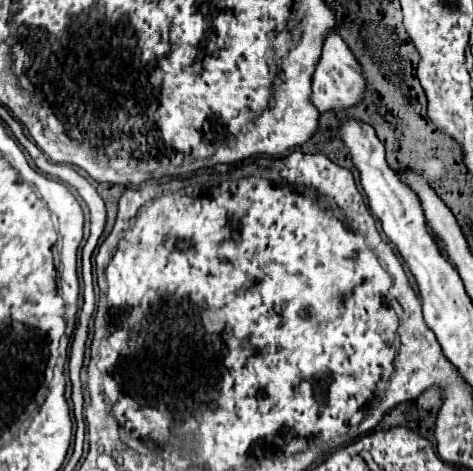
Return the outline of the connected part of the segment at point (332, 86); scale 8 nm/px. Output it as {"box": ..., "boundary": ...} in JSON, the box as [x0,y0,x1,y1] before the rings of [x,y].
{"box":[311,33,365,113],"boundary":[[[329,33],[323,39],[323,53],[313,73],[311,81],[311,103],[323,113],[329,109],[347,109],[363,99],[365,93],[365,79],[361,75],[361,67],[355,61],[353,53],[345,45],[345,41],[337,33]]]}

